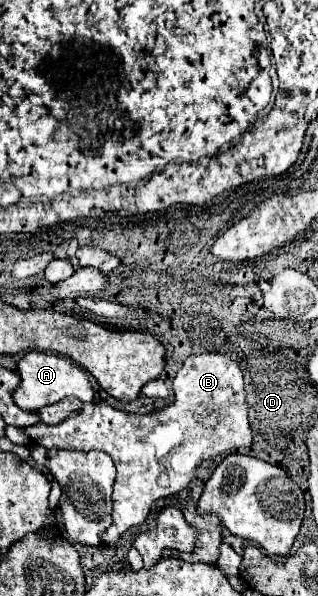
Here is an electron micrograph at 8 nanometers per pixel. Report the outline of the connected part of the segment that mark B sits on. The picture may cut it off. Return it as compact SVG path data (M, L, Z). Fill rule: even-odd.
M201 353L201 355L191 355L185 359L183 367L179 369L175 381L173 381L173 391L175 391L175 401L173 405L153 411L149 415L135 415L135 413L125 413L119 409L113 409L107 403L87 403L83 409L69 419L65 419L59 425L45 425L37 423L33 427L27 427L25 433L39 445L47 449L75 449L75 451L105 451L111 455L115 467L117 467L117 479L115 479L115 489L113 489L113 523L111 527L105 529L101 543L105 547L115 545L121 535L137 525L143 523L151 511L151 505L157 499L163 499L165 495L173 495L183 491L191 479L195 477L195 469L219 455L219 453L233 453L243 447L249 447L253 443L253 431L249 425L249 407L245 401L245 389L243 389L243 373L239 365L219 353Z

